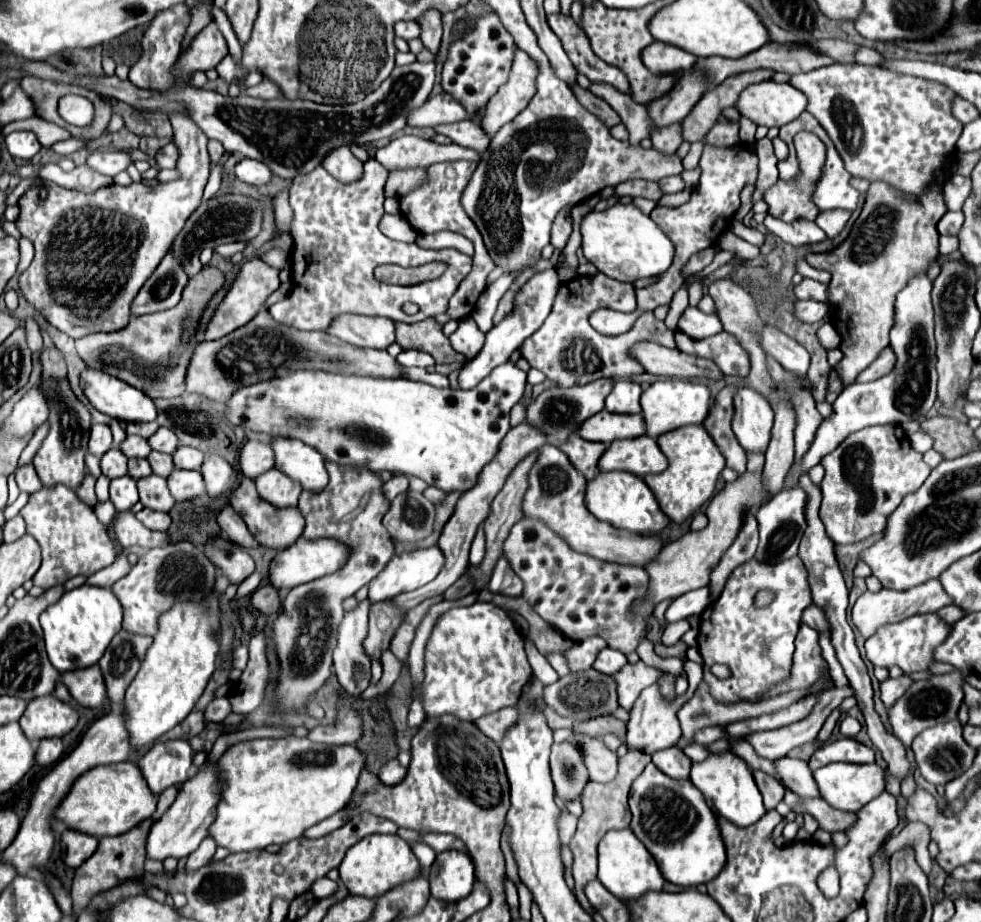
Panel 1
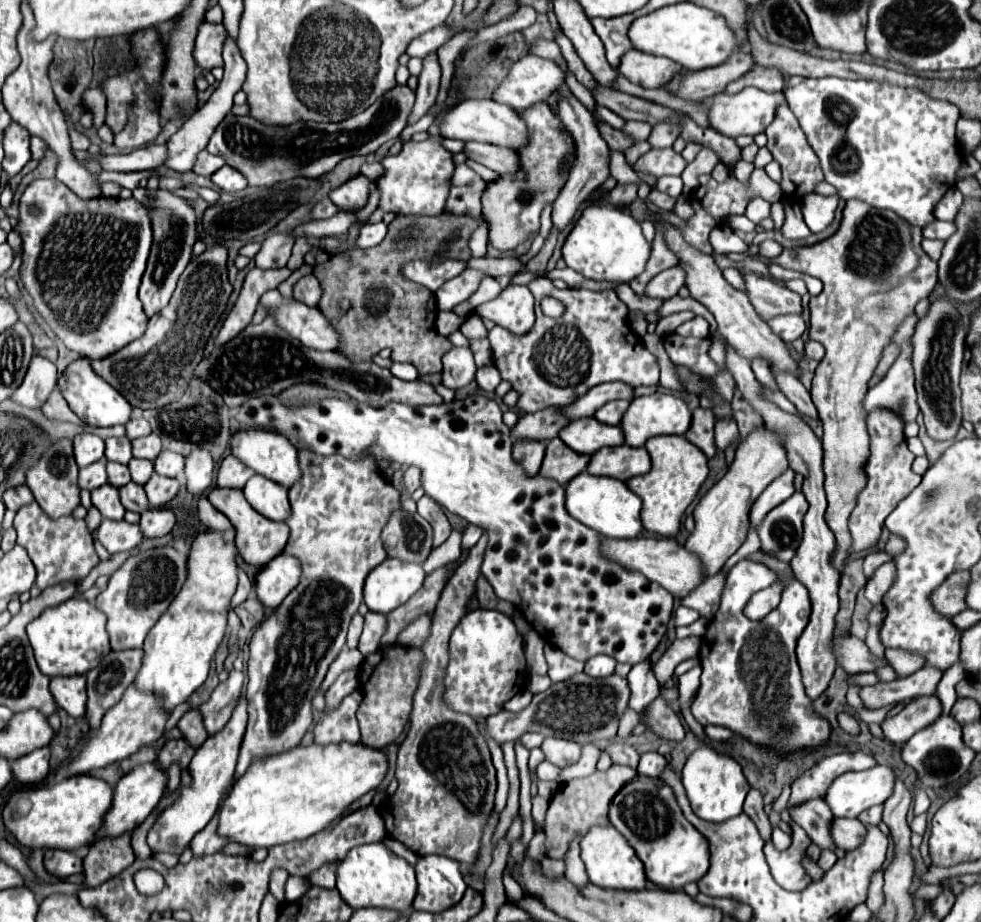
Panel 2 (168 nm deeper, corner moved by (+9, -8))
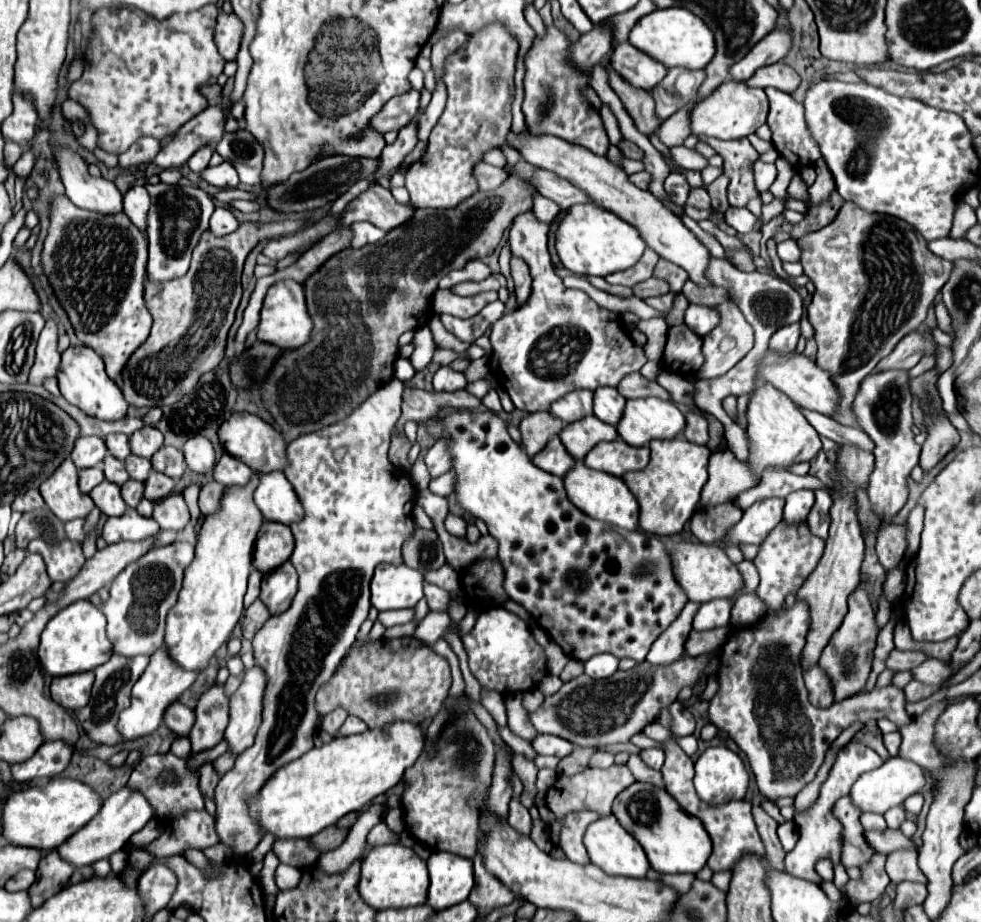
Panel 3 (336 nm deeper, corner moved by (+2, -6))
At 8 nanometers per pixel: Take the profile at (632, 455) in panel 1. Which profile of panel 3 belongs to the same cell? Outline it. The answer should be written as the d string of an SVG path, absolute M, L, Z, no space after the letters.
M623 440L599 442L587 456L585 466L613 476L623 476L631 470L643 470L649 462L649 446L629 446Z

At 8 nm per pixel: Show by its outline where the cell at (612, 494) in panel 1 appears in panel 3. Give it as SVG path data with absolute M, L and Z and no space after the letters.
M577 462L563 480L565 480L565 490L567 490L569 500L587 516L601 520L601 522L607 522L607 524L615 524L615 526L625 528L625 530L637 530L639 528L637 498L631 494L631 490L627 488L627 484L621 478L611 476L607 472L591 470L583 462Z

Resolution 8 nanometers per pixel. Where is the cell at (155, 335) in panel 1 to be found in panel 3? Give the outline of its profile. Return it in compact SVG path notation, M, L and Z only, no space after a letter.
M283 220L265 226L241 224L235 232L215 238L205 232L205 238L193 250L191 268L185 276L153 286L145 278L145 302L153 316L153 328L145 344L141 344L125 368L119 384L125 400L131 406L169 406L189 394L199 378L213 370L225 350L227 332L235 320L235 310L241 300L241 270L251 248L261 240L277 234L291 234L305 228L305 220Z

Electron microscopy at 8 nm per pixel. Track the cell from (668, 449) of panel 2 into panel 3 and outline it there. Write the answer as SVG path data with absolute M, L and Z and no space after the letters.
M685 438L653 440L649 444L651 460L645 470L623 474L625 484L639 500L639 526L655 536L679 534L685 522L695 512L703 484L707 482L707 462L711 450L707 446L693 444Z

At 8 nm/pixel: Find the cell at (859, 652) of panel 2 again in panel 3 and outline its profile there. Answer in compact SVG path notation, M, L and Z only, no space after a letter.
M891 650L889 658L885 660L885 666L893 672L899 670L911 670L913 666L919 666L921 662L925 662L927 656L923 652L901 652L901 650Z

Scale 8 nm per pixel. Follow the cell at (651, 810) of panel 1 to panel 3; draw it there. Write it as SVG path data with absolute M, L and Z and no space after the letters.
M635 782L613 802L613 814L621 826L643 846L651 868L659 874L697 874L707 866L713 850L707 830L697 818L687 814L665 788L649 782Z

